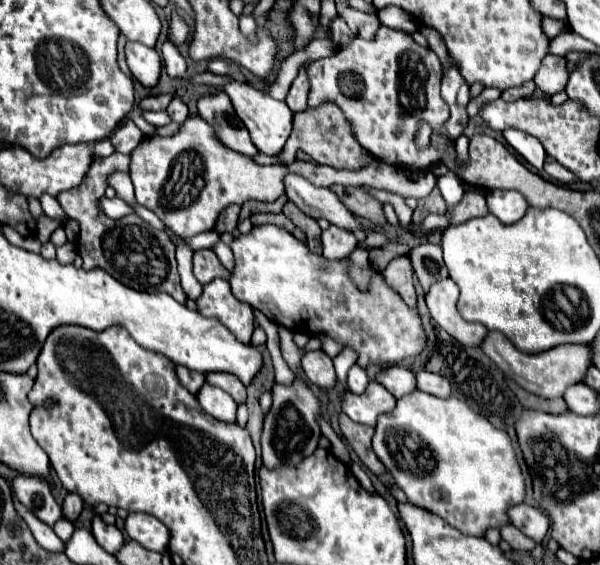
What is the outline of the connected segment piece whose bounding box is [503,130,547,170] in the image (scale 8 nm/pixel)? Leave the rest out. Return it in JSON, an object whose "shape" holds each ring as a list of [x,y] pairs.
{"shape":[[[503,130],[503,136],[533,168],[537,168],[537,170],[543,168],[547,154],[545,154],[543,146],[537,142],[537,138],[531,138],[529,134],[523,134],[519,130]]]}

